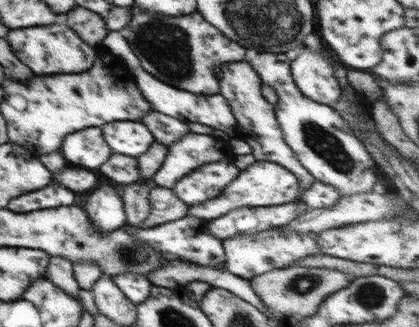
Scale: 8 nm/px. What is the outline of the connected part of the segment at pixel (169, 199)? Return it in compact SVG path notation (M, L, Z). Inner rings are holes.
M152 185L153 189L149 190L149 201L151 209L149 215L138 227L149 229L158 225L177 221L187 215L187 205L184 201L179 201L177 195L171 189Z

